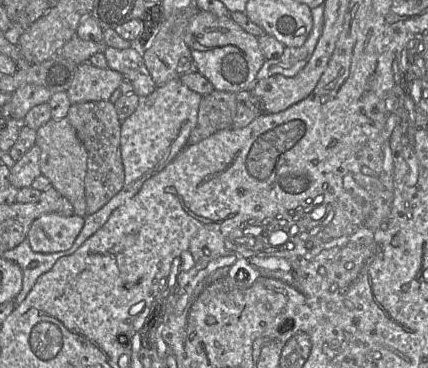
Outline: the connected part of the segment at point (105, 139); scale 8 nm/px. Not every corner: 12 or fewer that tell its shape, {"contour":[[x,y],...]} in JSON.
{"contour":[[110,100],[71,104],[87,151],[87,215],[124,185],[122,122]]}

